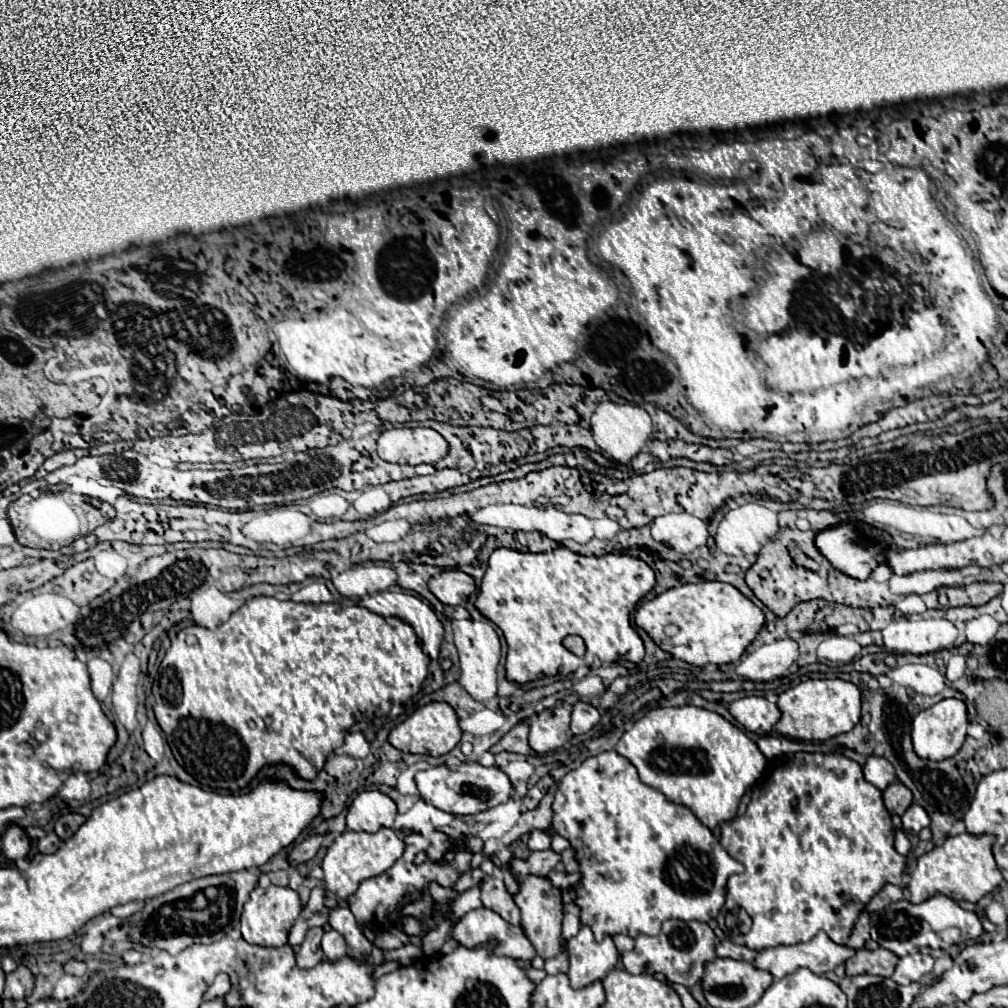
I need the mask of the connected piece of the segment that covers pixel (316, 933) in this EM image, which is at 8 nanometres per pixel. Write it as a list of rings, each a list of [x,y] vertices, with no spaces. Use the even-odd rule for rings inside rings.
[[[311,927],[305,935],[305,941],[301,943],[301,949],[297,951],[297,967],[301,969],[311,969],[319,961],[323,961],[323,951],[321,951],[321,937],[323,929],[321,927]]]

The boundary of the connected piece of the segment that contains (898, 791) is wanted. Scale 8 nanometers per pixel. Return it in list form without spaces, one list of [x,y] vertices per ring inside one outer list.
[[[895,781],[895,783],[891,783],[891,787],[887,787],[883,791],[883,801],[885,801],[885,807],[889,809],[889,813],[903,815],[907,811],[907,807],[913,803],[913,795],[901,781]]]

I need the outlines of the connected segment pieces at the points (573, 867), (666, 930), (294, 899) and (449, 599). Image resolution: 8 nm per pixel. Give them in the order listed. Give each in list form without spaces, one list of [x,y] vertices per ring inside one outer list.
[[[566,849],[561,853],[561,862],[565,866],[565,873],[573,873],[578,870],[575,853],[571,849]]]
[[[669,919],[663,923],[661,933],[651,937],[651,935],[639,935],[635,939],[635,949],[629,953],[623,953],[623,965],[629,973],[649,973],[653,975],[655,971],[661,971],[671,983],[681,983],[685,987],[691,987],[695,983],[699,983],[699,979],[703,977],[703,963],[707,959],[715,959],[715,933],[711,931],[711,927],[707,923],[701,921],[675,921]]]
[[[269,885],[267,889],[255,887],[251,891],[251,899],[243,907],[241,935],[247,943],[253,943],[253,945],[283,947],[287,943],[289,931],[295,925],[299,913],[301,913],[301,899],[293,889],[277,887],[277,885]]]
[[[459,569],[443,571],[429,579],[429,591],[443,603],[443,605],[463,605],[467,597],[475,591],[475,581],[467,573]]]

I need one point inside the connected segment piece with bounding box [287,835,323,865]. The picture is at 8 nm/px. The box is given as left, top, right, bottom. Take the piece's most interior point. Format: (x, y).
(306, 850)

